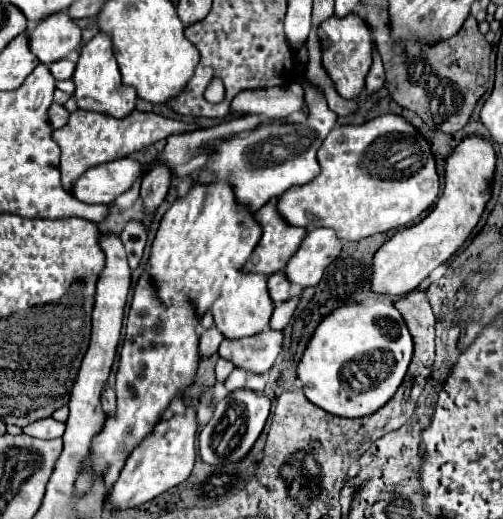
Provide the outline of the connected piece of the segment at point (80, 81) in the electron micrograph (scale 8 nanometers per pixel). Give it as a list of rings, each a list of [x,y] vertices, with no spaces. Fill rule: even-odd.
[[[98,33],[92,41],[88,41],[82,47],[72,81],[76,85],[76,91],[74,91],[76,103],[84,111],[100,111],[100,113],[110,115],[114,119],[124,119],[128,113],[132,113],[136,109],[138,95],[132,87],[126,87],[122,83],[118,63],[116,63],[114,53],[112,53],[112,41],[104,33],[102,35]]]

